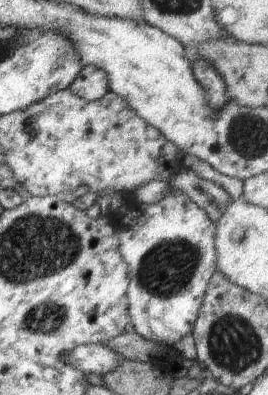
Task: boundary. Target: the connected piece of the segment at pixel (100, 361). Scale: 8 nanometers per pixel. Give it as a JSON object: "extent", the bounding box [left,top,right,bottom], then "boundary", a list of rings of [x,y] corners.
{"extent":[69,343,124,375],"boundary":[[[92,343],[76,347],[74,351],[69,352],[69,361],[82,372],[90,374],[107,375],[116,370],[121,360],[124,359],[117,352],[114,352],[104,343]]]}

